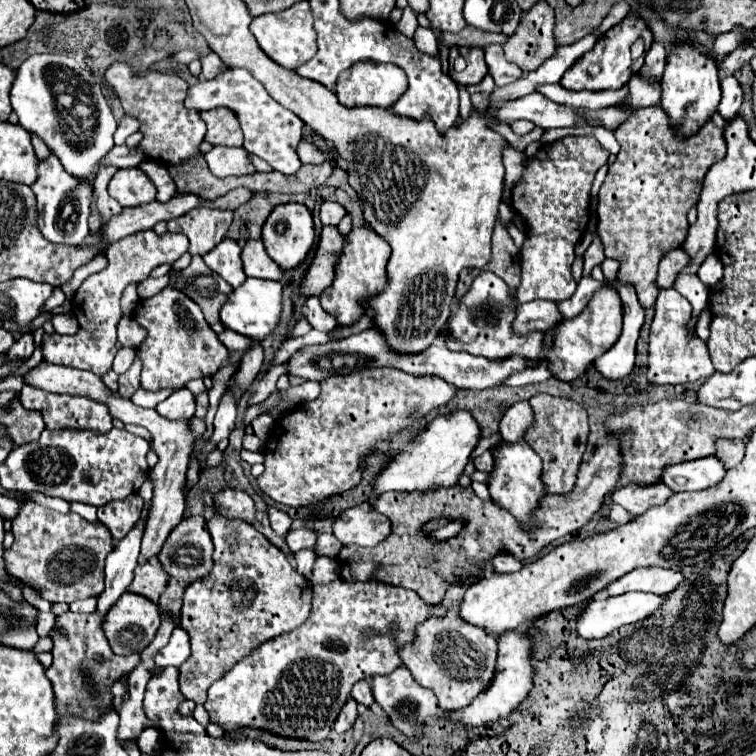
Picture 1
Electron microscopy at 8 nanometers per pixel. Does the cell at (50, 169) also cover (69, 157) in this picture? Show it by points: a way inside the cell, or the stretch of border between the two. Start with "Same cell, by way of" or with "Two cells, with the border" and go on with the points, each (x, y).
Two cells, with the border (51, 153), (58, 157), (63, 168), (78, 181), (93, 179)

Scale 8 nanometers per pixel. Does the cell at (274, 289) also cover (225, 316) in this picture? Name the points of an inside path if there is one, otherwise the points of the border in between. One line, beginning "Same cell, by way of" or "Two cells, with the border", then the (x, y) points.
Same cell, by way of (261, 304)

